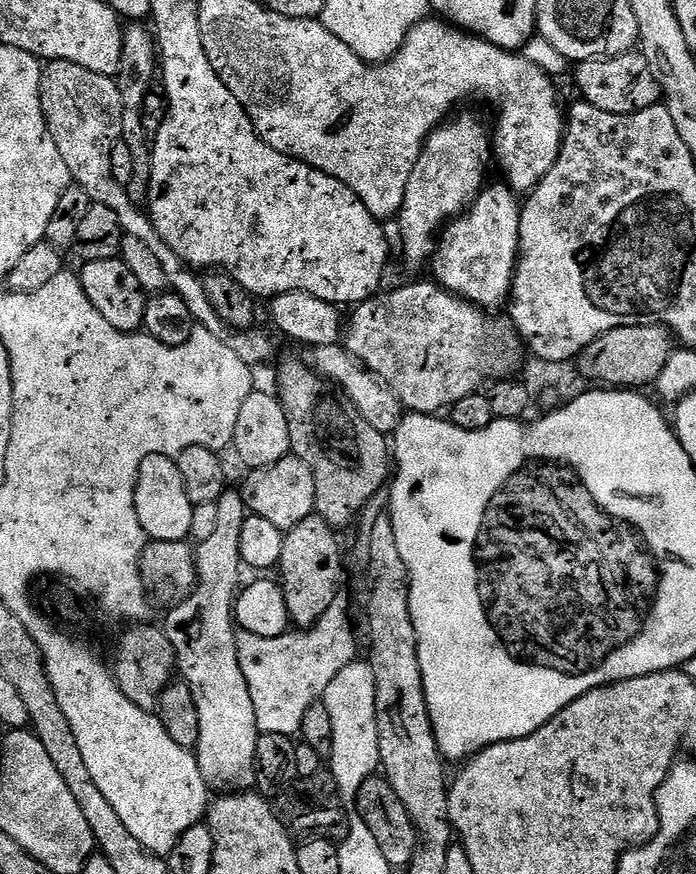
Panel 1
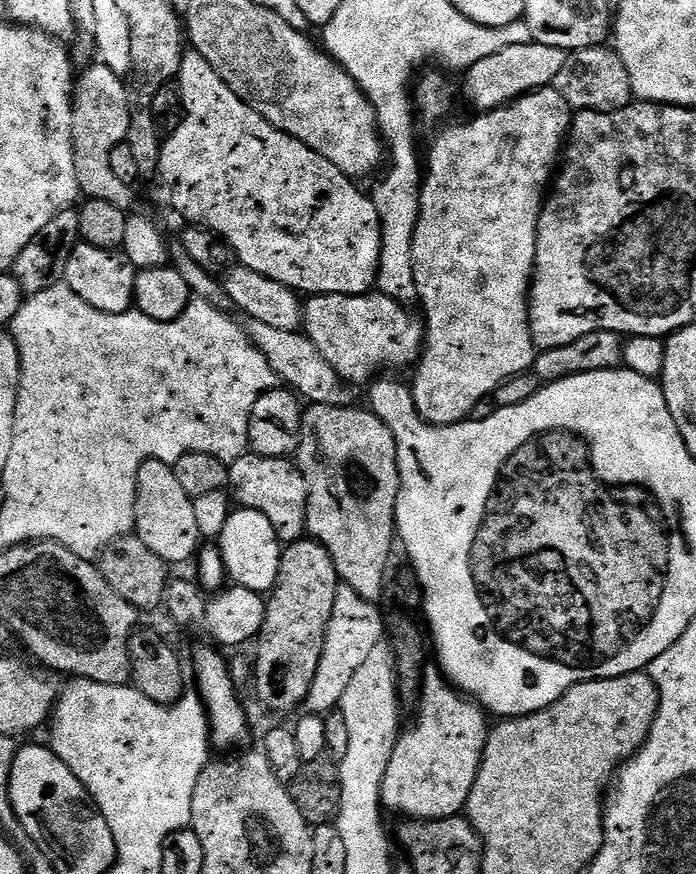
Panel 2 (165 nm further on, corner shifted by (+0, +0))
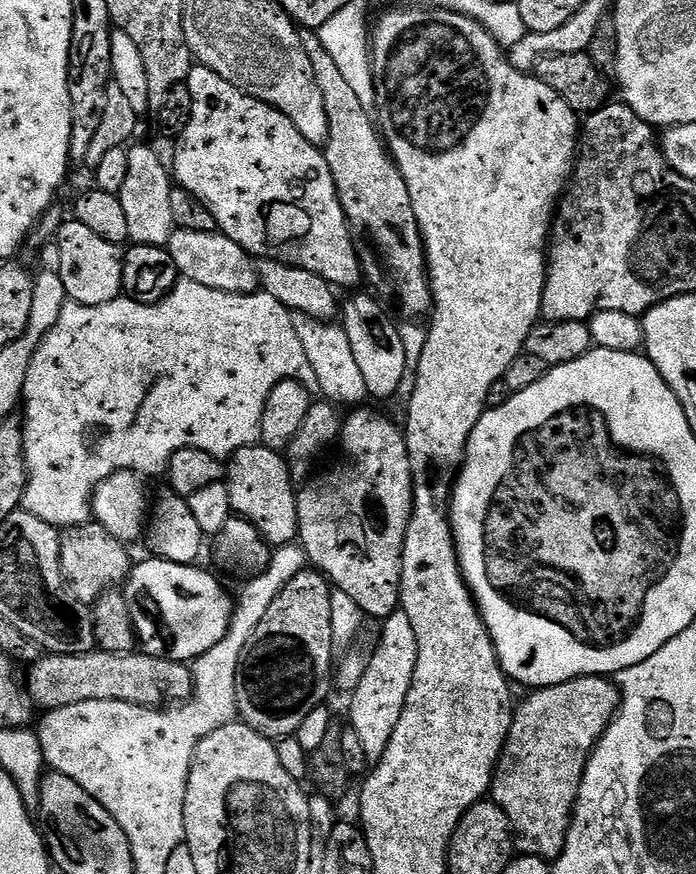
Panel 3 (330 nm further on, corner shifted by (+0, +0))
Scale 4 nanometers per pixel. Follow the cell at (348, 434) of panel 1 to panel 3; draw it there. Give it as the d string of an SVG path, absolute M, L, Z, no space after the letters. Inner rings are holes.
M360 406L349 416L343 417L340 434L338 437L338 448L344 451L344 461L340 464L340 472L324 472L320 477L309 479L303 485L302 491L296 497L298 506L298 522L300 523L299 543L302 545L311 567L315 571L328 577L333 589L340 589L350 596L357 603L365 617L380 616L387 618L400 608L400 571L402 570L402 554L404 553L404 539L408 523L412 517L412 467L408 457L408 447L404 441L404 433L399 423L387 420L380 412L371 412L368 406Z

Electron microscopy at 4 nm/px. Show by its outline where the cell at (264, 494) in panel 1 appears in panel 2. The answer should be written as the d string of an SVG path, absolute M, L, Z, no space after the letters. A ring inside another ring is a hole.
M246 454L230 465L228 488L239 507L266 514L281 542L299 540L307 533L308 487L306 478L291 459Z

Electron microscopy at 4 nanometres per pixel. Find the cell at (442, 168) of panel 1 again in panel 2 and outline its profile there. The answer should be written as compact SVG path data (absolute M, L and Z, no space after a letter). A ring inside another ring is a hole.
M535 42L498 50L498 54L490 54L490 58L482 58L482 62L474 62L474 66L467 69L464 92L476 110L500 108L526 92L549 87L552 80L558 78L562 66L566 66L567 57L568 53L558 50L558 46L542 46Z

